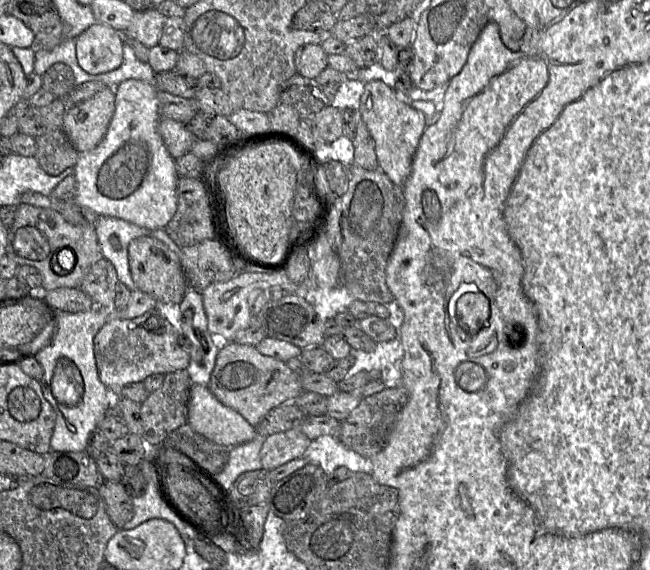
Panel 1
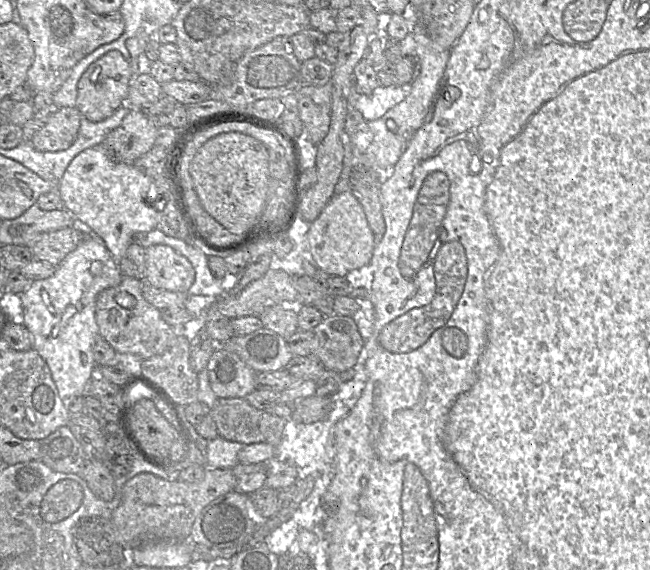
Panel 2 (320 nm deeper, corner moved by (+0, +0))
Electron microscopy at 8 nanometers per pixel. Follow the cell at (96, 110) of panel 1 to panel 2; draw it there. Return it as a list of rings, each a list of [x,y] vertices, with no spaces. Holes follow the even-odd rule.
[[[111,50],[92,63],[78,82],[75,108],[91,122],[101,122],[127,103],[130,83],[133,79],[131,64],[117,50]]]

